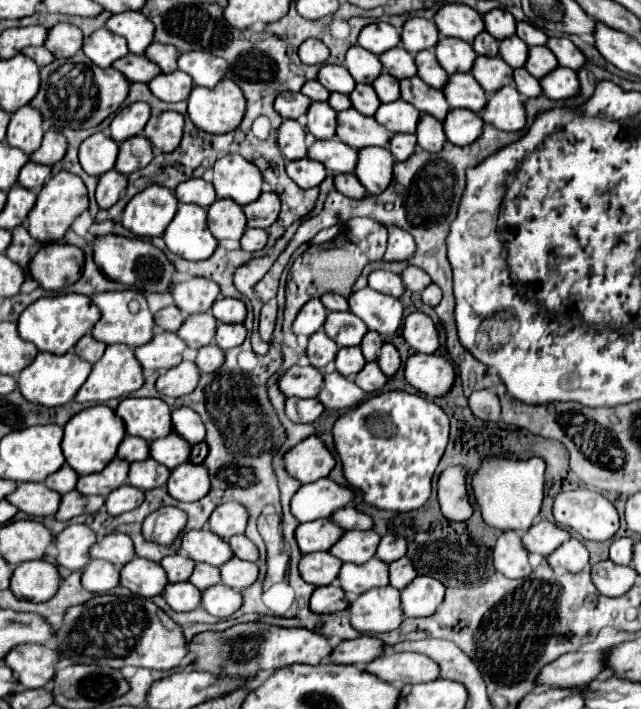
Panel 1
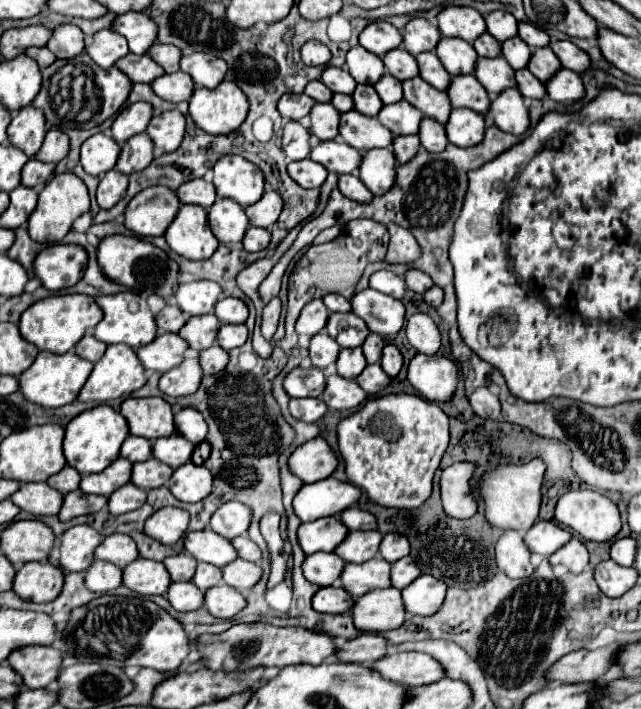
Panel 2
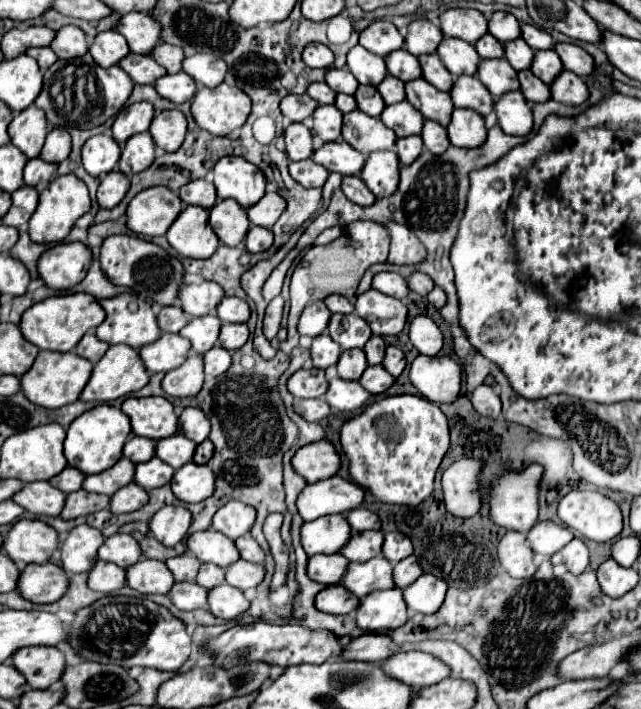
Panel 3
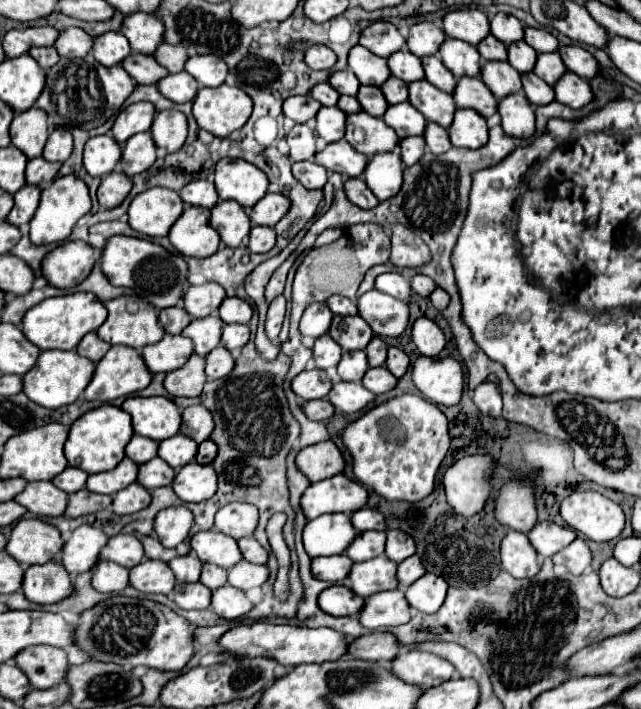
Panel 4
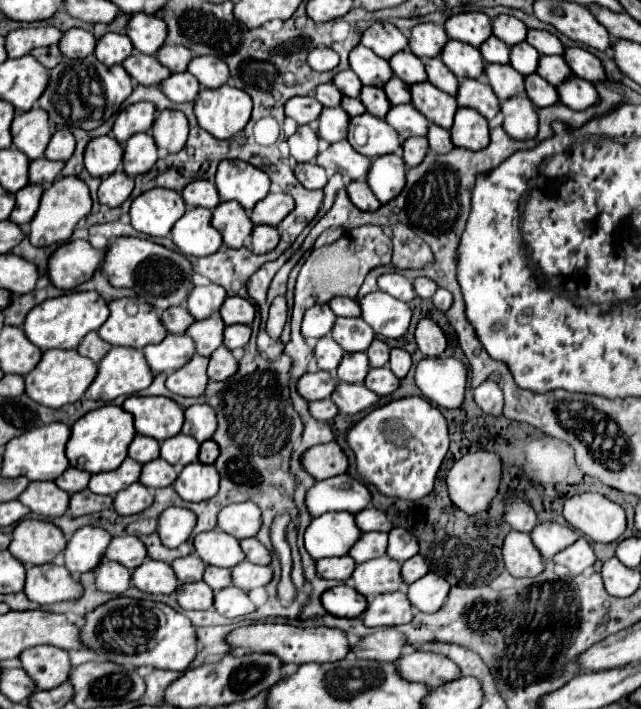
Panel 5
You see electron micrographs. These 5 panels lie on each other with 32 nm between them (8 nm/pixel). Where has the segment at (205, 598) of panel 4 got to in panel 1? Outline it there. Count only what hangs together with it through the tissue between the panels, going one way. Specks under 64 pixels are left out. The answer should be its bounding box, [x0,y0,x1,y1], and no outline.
[164,582,202,612]

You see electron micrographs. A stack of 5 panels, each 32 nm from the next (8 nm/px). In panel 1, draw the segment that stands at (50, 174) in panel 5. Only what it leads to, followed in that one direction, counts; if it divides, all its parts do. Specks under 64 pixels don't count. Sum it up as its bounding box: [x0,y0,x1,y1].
[18,162,52,192]

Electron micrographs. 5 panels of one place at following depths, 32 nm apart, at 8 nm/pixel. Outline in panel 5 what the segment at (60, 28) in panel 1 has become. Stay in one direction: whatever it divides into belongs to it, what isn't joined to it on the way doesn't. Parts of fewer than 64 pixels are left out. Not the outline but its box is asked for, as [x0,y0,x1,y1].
[58,28,96,58]

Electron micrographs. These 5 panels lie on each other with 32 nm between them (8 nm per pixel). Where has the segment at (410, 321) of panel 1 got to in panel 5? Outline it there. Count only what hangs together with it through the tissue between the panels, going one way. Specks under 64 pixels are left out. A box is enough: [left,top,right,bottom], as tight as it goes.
[416,318,448,358]

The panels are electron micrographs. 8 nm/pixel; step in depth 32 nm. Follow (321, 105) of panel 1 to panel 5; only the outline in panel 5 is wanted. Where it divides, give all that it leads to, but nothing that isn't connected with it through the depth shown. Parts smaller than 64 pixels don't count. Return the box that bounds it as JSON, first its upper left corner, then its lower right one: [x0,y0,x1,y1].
[318,106,350,144]

